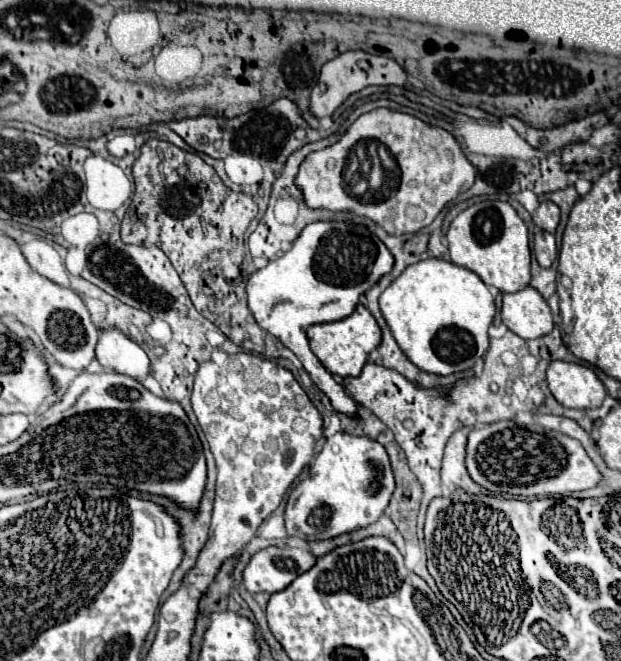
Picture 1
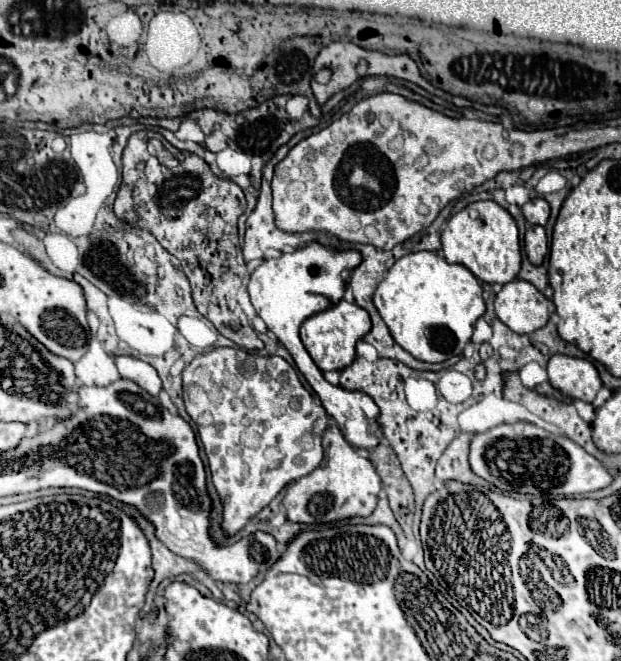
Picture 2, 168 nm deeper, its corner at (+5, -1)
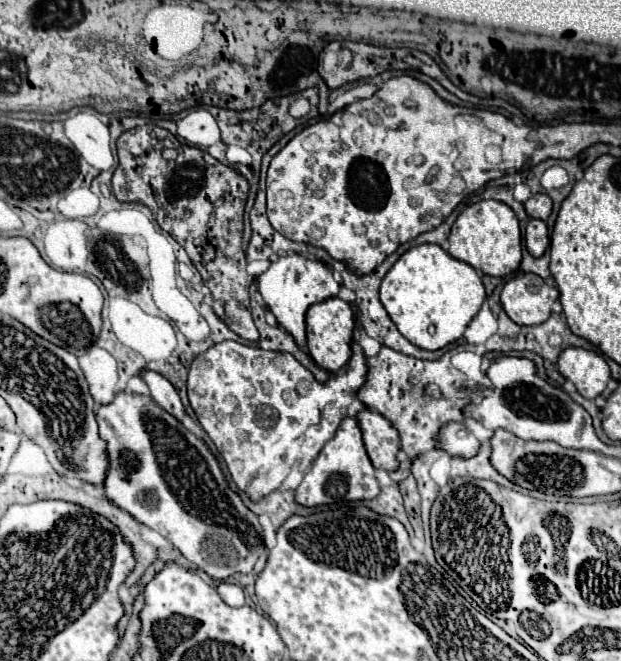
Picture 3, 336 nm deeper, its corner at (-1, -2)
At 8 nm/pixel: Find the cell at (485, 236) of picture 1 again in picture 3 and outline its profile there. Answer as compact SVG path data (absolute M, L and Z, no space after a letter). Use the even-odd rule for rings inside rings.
M489 199L469 205L453 223L449 233L449 255L469 263L477 271L481 269L491 277L507 277L521 263L521 229L511 207L501 201Z

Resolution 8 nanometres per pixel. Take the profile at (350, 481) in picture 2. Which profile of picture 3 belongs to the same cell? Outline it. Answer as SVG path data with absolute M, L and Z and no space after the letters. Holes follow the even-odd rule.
M345 417L339 431L333 439L325 443L311 469L305 473L305 479L295 489L295 499L301 505L313 507L323 503L335 503L341 499L357 501L357 499L373 499L379 495L379 485L375 479L375 469L367 457L363 435L357 417Z

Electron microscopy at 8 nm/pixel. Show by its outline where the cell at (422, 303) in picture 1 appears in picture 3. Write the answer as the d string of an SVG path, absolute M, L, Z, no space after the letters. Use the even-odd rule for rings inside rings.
M423 243L423 245L415 245L407 249L381 281L381 303L387 309L391 321L397 325L399 333L407 337L411 343L415 343L417 347L431 349L431 351L447 347L449 343L455 343L457 339L461 339L465 327L471 323L473 315L477 315L483 301L485 301L485 287L477 271L471 265L451 257L443 247L431 245L431 243ZM431 323L437 327L435 335L427 331Z

